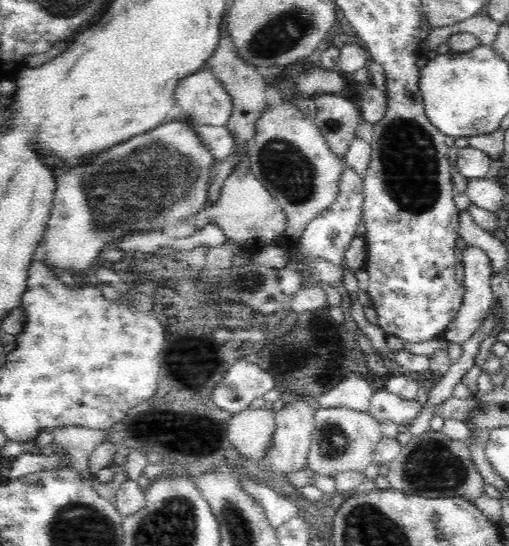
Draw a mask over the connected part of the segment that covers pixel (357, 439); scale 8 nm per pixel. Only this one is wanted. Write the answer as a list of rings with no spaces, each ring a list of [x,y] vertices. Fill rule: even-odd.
[[[319,407],[315,414],[315,429],[306,468],[324,476],[334,477],[348,470],[364,472],[374,463],[373,454],[383,438],[383,433],[380,423],[373,416],[346,407]]]

